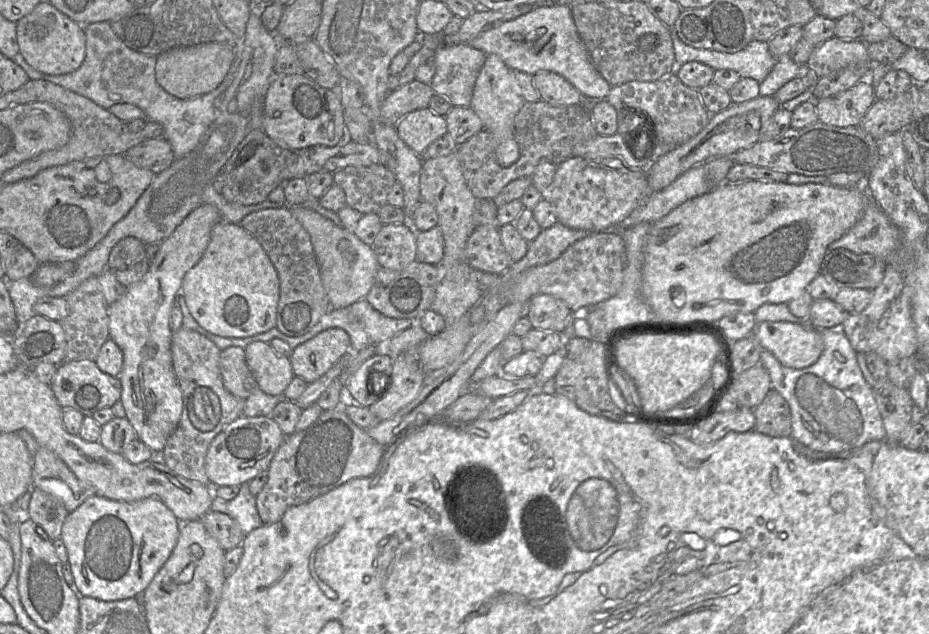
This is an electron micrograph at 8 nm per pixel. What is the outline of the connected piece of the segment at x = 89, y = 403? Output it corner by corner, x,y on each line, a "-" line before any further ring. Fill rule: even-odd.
71,360
59,364
50,386
63,409
74,409
84,416
92,416
98,410
113,407
120,400
122,393
119,377
101,371
93,360

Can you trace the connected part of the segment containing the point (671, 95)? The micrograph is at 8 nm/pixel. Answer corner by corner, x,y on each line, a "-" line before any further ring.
675,73
666,75
656,81
630,81
611,86
606,100
616,109
619,116
621,108
629,108
648,118
648,126
653,126
659,141
669,146
679,146
690,140
704,129
712,114
702,103
698,90
684,85

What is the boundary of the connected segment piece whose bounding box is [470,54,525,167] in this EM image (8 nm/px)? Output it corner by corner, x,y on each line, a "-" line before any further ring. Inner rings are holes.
496,54
487,55
474,85
470,108
481,119
482,130
493,136
496,159
502,167
509,167
519,159
519,147
514,138
514,120
524,103
516,86
514,71

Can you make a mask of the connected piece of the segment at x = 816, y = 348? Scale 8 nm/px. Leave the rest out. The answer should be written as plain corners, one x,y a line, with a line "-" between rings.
764,321
764,322
759,322
753,333
751,335
753,335
758,341
759,343
761,344
763,350
767,350
769,352
771,352
775,358
785,367
788,367
788,368
793,368
793,369
803,369
803,368
807,368
811,365
813,365
820,357
820,355
822,354
823,352
823,349
824,349
824,343
823,343
823,338
822,338
822,335
821,333
819,332
818,329
829,329
829,328
815,328
814,326
810,325
808,323
808,321
806,321
805,324
800,324
800,323
792,323
792,322
788,322
788,321

